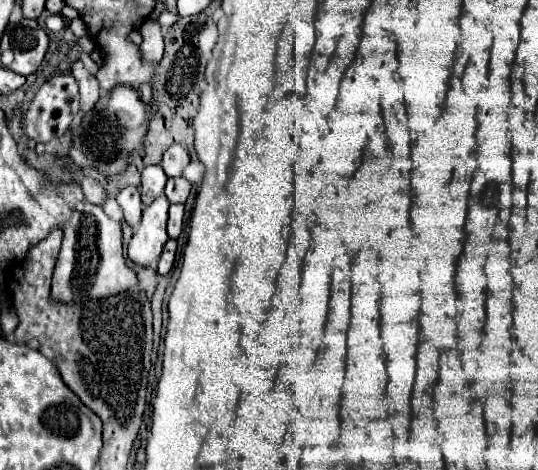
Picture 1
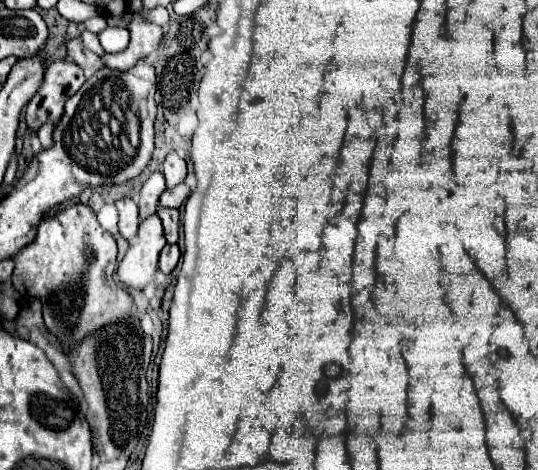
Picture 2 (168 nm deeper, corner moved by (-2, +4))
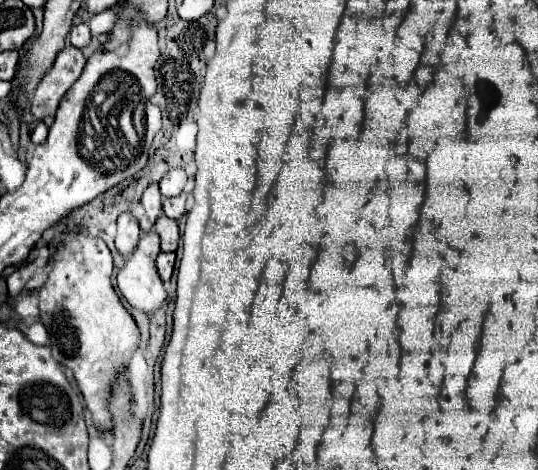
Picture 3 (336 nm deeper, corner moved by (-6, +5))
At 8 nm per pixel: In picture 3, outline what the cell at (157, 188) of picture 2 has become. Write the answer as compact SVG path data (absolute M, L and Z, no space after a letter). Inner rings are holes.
M152 184L150 188L146 188L146 192L142 194L142 206L144 206L146 214L140 220L140 228L144 232L150 232L152 226L154 226L154 222L156 222L156 218L162 212L162 194L160 194L158 184Z

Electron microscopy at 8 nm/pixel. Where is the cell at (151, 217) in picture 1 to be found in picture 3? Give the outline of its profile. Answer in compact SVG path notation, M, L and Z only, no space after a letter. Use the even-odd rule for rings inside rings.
M154 230L144 232L136 250L126 258L126 264L118 274L118 288L126 302L146 316L152 316L166 300L164 284L154 268L158 254L158 234Z

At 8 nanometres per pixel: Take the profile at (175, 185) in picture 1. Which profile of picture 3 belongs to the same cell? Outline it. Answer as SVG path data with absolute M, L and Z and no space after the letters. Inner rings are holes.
M184 192L176 198L164 200L164 214L170 216L172 220L180 220L184 212L186 212L186 194Z

